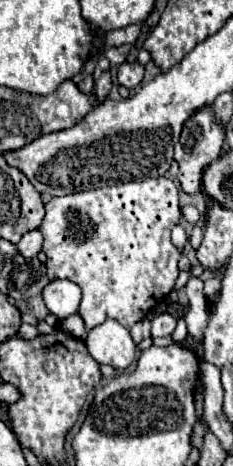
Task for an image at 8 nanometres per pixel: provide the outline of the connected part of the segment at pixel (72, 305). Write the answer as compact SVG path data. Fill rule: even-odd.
M52 280L42 290L42 298L46 308L58 316L58 320L68 318L70 314L76 314L80 304L80 288L70 280Z

